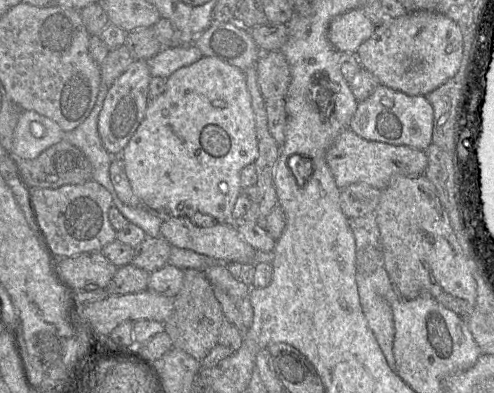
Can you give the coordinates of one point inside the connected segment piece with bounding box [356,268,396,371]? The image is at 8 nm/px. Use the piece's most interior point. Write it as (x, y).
(372, 288)

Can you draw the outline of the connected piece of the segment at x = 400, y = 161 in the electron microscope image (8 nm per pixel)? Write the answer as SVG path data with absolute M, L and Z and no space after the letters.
M349 128L341 131L336 137L327 150L325 158L335 183L340 189L353 183L365 183L382 190L396 176L423 175L428 163L425 151L409 146L395 146L384 142L367 141Z

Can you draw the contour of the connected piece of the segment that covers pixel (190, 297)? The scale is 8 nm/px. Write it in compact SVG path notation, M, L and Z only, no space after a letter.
M193 268L184 269L183 272L183 284L178 294L174 296L173 312L164 322L165 331L170 336L173 347L201 361L218 344L224 316L221 305L214 295L213 286L204 272Z

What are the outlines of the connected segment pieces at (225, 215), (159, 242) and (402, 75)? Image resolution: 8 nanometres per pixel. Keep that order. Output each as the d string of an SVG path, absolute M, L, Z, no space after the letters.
M203 56L197 62L173 72L165 79L164 92L156 98L149 100L143 120L121 152L120 157L124 162L125 172L132 191L140 200L140 207L149 213L166 220L180 216L190 218L196 212L201 212L213 216L217 222L233 222L231 221L231 213L237 197L242 193L240 172L246 165L255 162L258 157L255 116L251 106L251 96L247 89L245 72L236 66L223 62L217 57L210 56Z
M146 237L133 248L131 264L151 273L169 263L171 245L163 237Z
M424 10L408 12L376 25L372 36L355 53L362 68L371 72L380 84L409 96L425 96L452 78L460 67L462 54L463 37L459 26L445 14Z

